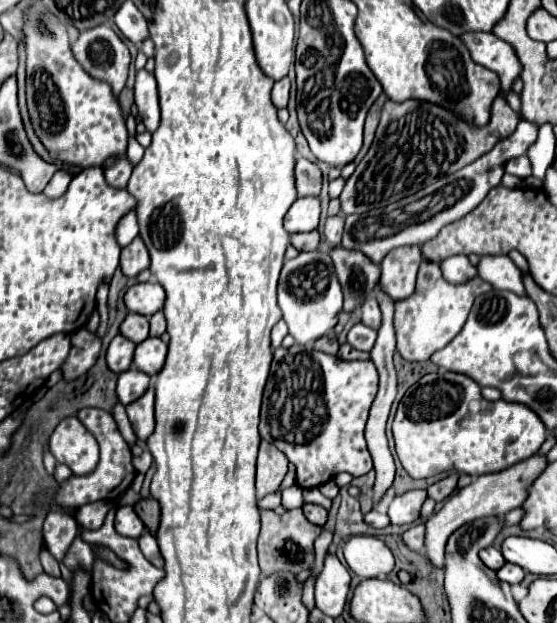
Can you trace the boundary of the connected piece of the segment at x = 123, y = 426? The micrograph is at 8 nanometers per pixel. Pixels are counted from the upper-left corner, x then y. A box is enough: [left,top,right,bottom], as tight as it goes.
[111,403,135,445]

